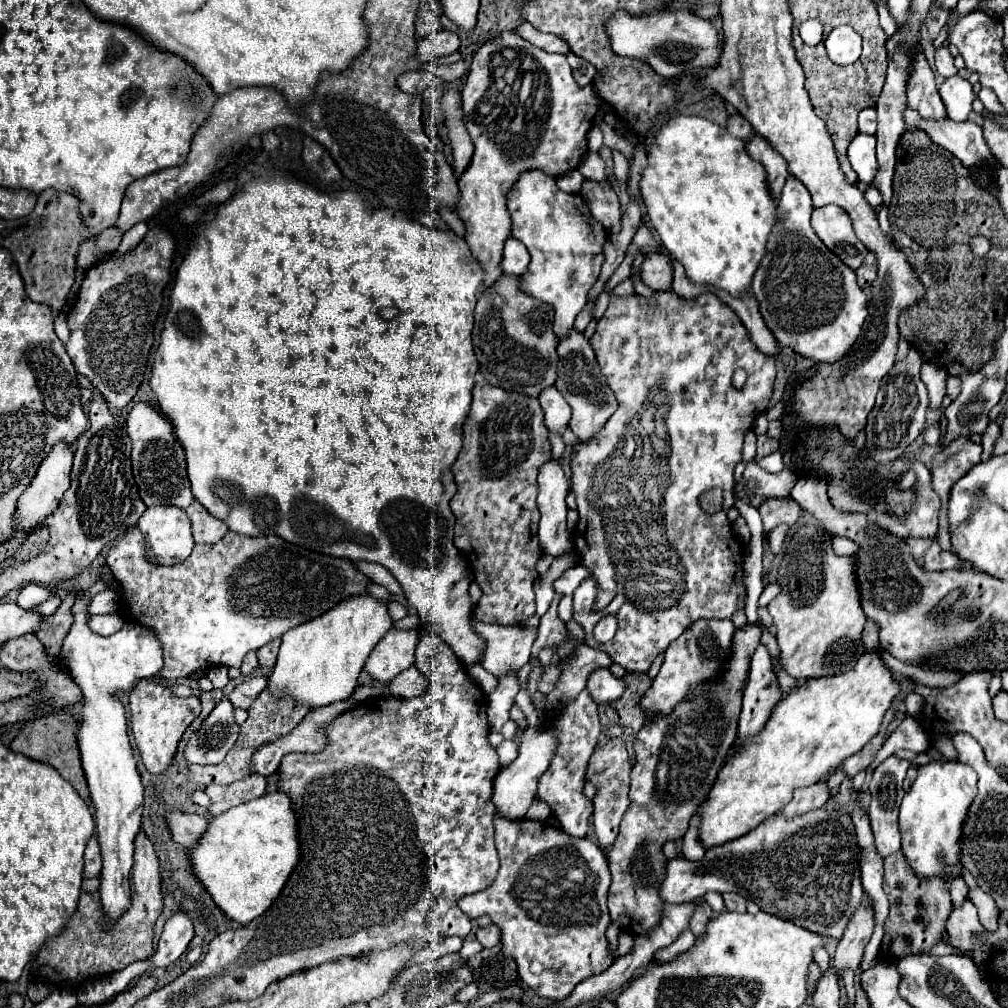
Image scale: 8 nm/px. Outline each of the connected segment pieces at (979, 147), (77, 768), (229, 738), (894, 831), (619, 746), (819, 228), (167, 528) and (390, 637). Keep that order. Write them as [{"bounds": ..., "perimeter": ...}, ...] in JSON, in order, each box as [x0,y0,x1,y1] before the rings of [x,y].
[{"bounds":[903,108,995,168],"perimeter":[[[905,108],[903,120],[907,130],[913,130],[913,128],[923,130],[935,144],[953,152],[963,162],[965,168],[975,168],[977,164],[983,164],[983,162],[989,162],[989,164],[995,162],[993,154],[985,144],[983,128],[971,120],[965,120],[965,122],[953,122],[949,118],[925,120],[913,108]]]},{"bounds":[11,708,91,806],"perimeter":[[[55,708],[47,716],[27,722],[25,728],[19,732],[19,736],[11,742],[11,750],[21,752],[31,760],[39,760],[39,762],[45,762],[45,764],[51,764],[53,768],[57,768],[59,774],[65,780],[69,780],[73,784],[73,788],[79,792],[79,796],[91,806],[91,798],[87,792],[87,780],[85,780],[85,774],[81,768],[81,758],[79,758],[79,748],[77,748],[75,736],[77,736],[77,720],[71,714]]]},{"bounds":[185,698,239,764],"perimeter":[[[223,698],[211,714],[203,720],[201,728],[193,732],[185,744],[187,764],[219,764],[235,744],[239,726],[233,720],[233,704]]]},{"bounds":[869,756,913,858],"perimeter":[[[889,756],[883,764],[879,764],[873,772],[873,780],[869,784],[869,792],[871,792],[871,806],[869,806],[869,818],[871,818],[871,826],[873,826],[873,834],[875,834],[875,846],[877,852],[887,858],[893,852],[901,850],[901,832],[899,832],[899,824],[897,824],[897,814],[899,814],[899,804],[905,796],[903,792],[903,780],[907,774],[907,768],[913,766],[911,760],[899,760],[895,756]]]},{"bounds":[587,740,631,856],"perimeter":[[[609,740],[607,742],[607,746],[603,746],[603,748],[597,748],[595,750],[595,754],[591,756],[591,760],[589,760],[589,768],[587,768],[587,780],[589,782],[593,782],[595,786],[597,786],[597,796],[595,796],[595,800],[593,800],[593,804],[595,804],[595,812],[593,812],[593,822],[595,822],[595,832],[597,832],[597,838],[599,838],[599,846],[601,846],[601,850],[605,852],[605,856],[607,856],[607,852],[609,852],[609,848],[613,846],[613,840],[617,838],[617,832],[619,832],[619,822],[621,822],[621,818],[623,818],[623,814],[625,814],[625,808],[629,806],[629,798],[627,798],[627,792],[629,792],[629,772],[631,772],[631,764],[629,764],[629,758],[627,758],[627,750],[625,750],[625,744],[621,742],[621,740]]]},{"bounds":[811,206,867,270],"perimeter":[[[837,206],[813,208],[811,226],[821,242],[835,252],[851,270],[857,270],[867,256],[867,248],[857,240],[849,216]]]},{"bounds":[137,506,195,564],"perimeter":[[[151,506],[143,512],[137,526],[153,552],[151,560],[157,560],[157,564],[177,564],[189,558],[195,542],[183,508]]]},{"bounds":[365,628,419,682],"perimeter":[[[391,628],[385,638],[369,654],[365,670],[379,682],[391,682],[399,672],[413,666],[415,646],[419,642],[417,630],[397,630]]]}]

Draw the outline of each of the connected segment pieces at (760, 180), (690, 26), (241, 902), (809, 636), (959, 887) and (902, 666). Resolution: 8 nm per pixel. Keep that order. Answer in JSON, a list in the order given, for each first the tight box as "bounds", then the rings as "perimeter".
[{"bounds":[639,116,777,296],"perimeter":[[[699,116],[671,118],[657,132],[647,152],[647,166],[641,170],[639,192],[645,214],[661,236],[663,246],[673,258],[681,260],[691,282],[711,284],[733,296],[741,296],[751,286],[751,278],[765,254],[769,232],[775,226],[777,212],[765,182],[763,166],[745,152],[741,140],[729,136],[727,128]]]},{"bounds":[605,10,723,78],"perimeter":[[[661,10],[641,16],[615,12],[605,22],[605,34],[609,34],[611,48],[617,56],[647,62],[663,78],[677,76],[691,68],[715,68],[723,42],[719,30],[709,20],[701,20],[689,10]]]},{"bounds":[187,792,299,924],"perimeter":[[[273,792],[221,814],[211,814],[205,836],[201,836],[201,842],[197,840],[195,848],[187,850],[187,860],[221,912],[229,920],[249,924],[273,904],[299,862],[297,816],[289,796]]]},{"bounds":[769,524,865,678],"perimeter":[[[805,524],[797,530],[789,530],[787,538],[785,538],[785,544],[783,544],[783,554],[781,554],[781,564],[779,564],[779,574],[777,574],[777,584],[781,586],[781,592],[769,602],[769,612],[773,616],[773,622],[777,626],[777,642],[779,642],[779,648],[781,648],[781,664],[783,668],[793,676],[793,678],[821,678],[821,676],[827,676],[827,674],[841,674],[841,672],[847,672],[851,670],[859,656],[865,654],[865,646],[863,646],[863,640],[861,640],[861,632],[865,628],[865,612],[861,612],[861,596],[857,592],[857,576],[853,576],[853,572],[857,572],[857,566],[853,564],[853,556],[837,556],[835,550],[833,550],[833,536],[823,530],[823,528],[817,528],[813,524]]]},{"bounds":[949,876,967,904],"perimeter":[[[959,876],[959,878],[953,878],[951,880],[951,884],[949,884],[949,890],[951,890],[951,898],[953,898],[953,904],[961,904],[963,900],[965,900],[965,896],[967,896],[967,882]]]},{"bounds":[879,646,965,688],"perimeter":[[[879,646],[879,653],[887,667],[896,676],[911,677],[916,684],[923,684],[934,688],[943,688],[955,684],[965,676],[965,672],[955,672],[954,670],[931,671],[919,666],[903,663],[892,657],[887,651]]]}]

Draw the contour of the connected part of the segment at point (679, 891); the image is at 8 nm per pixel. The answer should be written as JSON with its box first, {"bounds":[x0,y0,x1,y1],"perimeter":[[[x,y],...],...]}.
{"bounds":[659,808,863,940],"perimeter":[[[823,808],[807,812],[807,816],[795,816],[795,820],[789,820],[783,814],[775,814],[761,822],[761,826],[753,828],[753,832],[749,832],[747,836],[731,840],[723,846],[709,848],[699,862],[689,862],[681,856],[667,860],[665,880],[659,886],[659,892],[663,900],[671,904],[701,900],[709,890],[721,894],[735,892],[739,896],[745,896],[745,900],[755,902],[767,914],[773,914],[781,920],[789,920],[809,932],[841,940],[843,930],[863,896],[859,872],[841,872],[841,852],[849,850],[853,852],[851,856],[857,854],[855,824],[849,814]]]}

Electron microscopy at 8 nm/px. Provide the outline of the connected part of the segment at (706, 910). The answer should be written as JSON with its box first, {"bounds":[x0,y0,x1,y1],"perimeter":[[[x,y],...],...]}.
{"bounds":[689,904,711,936],"perimeter":[[[697,904],[697,908],[695,908],[695,912],[693,912],[693,916],[691,916],[691,920],[689,920],[689,928],[691,928],[691,932],[695,934],[695,936],[701,936],[703,932],[705,932],[705,924],[707,924],[707,920],[711,918],[711,908],[709,908],[709,904]]]}

